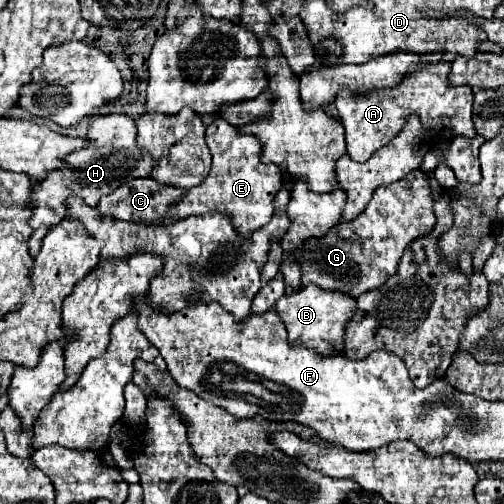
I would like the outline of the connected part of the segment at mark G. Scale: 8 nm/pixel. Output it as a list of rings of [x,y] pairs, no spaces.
[[[422,170],[410,172],[406,178],[382,184],[374,190],[372,200],[354,220],[340,222],[322,238],[308,238],[302,252],[296,248],[292,258],[300,262],[302,286],[316,284],[324,290],[340,292],[346,296],[360,296],[368,290],[380,288],[390,276],[396,274],[398,260],[406,244],[434,226],[434,212],[430,210],[430,186]]]

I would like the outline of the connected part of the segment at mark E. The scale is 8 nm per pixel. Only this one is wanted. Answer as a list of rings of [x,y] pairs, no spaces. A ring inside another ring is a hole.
[[[216,118],[206,128],[206,144],[212,152],[212,170],[202,180],[202,184],[190,188],[182,202],[166,214],[164,222],[172,218],[184,218],[192,214],[224,212],[232,216],[234,228],[242,236],[250,236],[254,230],[270,222],[274,214],[274,196],[282,188],[280,168],[274,164],[264,164],[260,160],[260,142],[252,134],[240,134],[224,118]]]

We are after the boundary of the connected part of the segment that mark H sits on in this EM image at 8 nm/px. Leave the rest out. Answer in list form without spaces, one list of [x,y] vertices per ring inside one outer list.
[[[106,114],[90,122],[88,134],[92,144],[80,152],[70,154],[70,166],[74,170],[54,170],[46,180],[38,182],[32,192],[32,218],[30,226],[54,226],[64,220],[64,202],[70,194],[78,194],[88,206],[96,206],[102,194],[116,190],[122,182],[134,178],[146,178],[152,170],[152,158],[136,146],[136,124],[126,114]]]

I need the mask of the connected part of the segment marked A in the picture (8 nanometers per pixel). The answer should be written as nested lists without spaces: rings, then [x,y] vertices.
[[[450,62],[418,64],[414,72],[406,74],[406,78],[402,78],[402,82],[398,82],[392,88],[376,88],[368,92],[352,92],[348,88],[342,88],[334,102],[346,130],[348,156],[356,162],[366,162],[378,148],[386,146],[398,134],[404,118],[410,112],[416,112],[426,128],[448,128],[454,136],[474,136],[476,130],[472,124],[472,88],[450,88],[446,84],[450,66]]]

